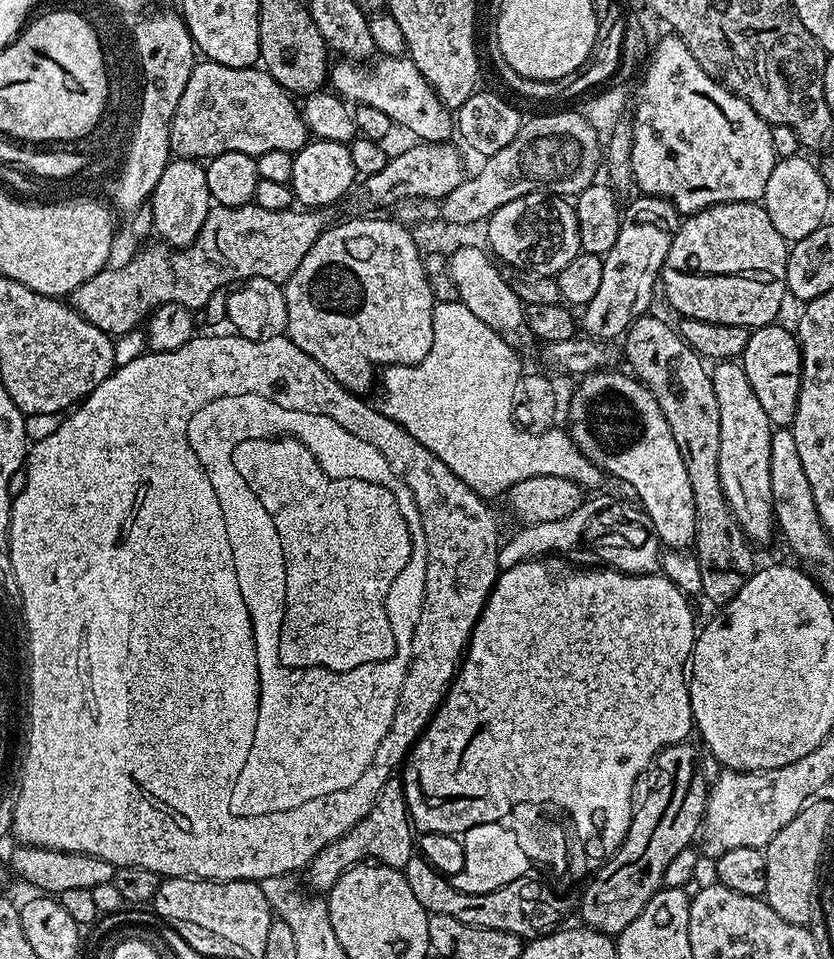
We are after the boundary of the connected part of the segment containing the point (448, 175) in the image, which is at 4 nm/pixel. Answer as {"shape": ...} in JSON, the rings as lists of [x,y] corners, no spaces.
{"shape":[[[416,142],[413,145],[413,148],[408,148],[405,152],[400,152],[397,156],[393,155],[389,158],[386,166],[382,166],[382,170],[378,174],[363,177],[364,196],[370,203],[397,204],[400,206],[405,202],[439,202],[450,194],[450,190],[454,190],[465,180],[464,160],[460,157],[461,149],[459,147],[456,149],[455,143],[425,144]]]}

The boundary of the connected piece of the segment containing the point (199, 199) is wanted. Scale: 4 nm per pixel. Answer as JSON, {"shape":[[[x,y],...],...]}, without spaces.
{"shape":[[[169,159],[158,186],[152,191],[152,228],[169,248],[188,248],[202,230],[213,198],[206,186],[205,165],[196,160]]]}

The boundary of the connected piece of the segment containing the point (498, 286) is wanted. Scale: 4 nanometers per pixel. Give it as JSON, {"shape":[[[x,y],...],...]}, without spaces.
{"shape":[[[460,248],[453,256],[449,255],[448,274],[457,288],[459,301],[466,306],[466,310],[471,310],[479,320],[486,322],[486,326],[490,326],[490,330],[494,330],[505,340],[515,341],[516,331],[521,331],[525,327],[525,305],[518,298],[518,294],[510,290],[508,279],[494,263],[493,257],[481,248]]]}

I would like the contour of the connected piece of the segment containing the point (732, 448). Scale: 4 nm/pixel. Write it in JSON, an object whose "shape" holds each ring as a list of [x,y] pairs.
{"shape":[[[725,360],[717,363],[710,373],[718,400],[718,413],[721,414],[718,478],[722,494],[732,517],[749,541],[764,544],[774,533],[776,522],[770,492],[770,438],[774,425],[768,421],[766,410],[762,410],[758,403],[743,363]]]}

